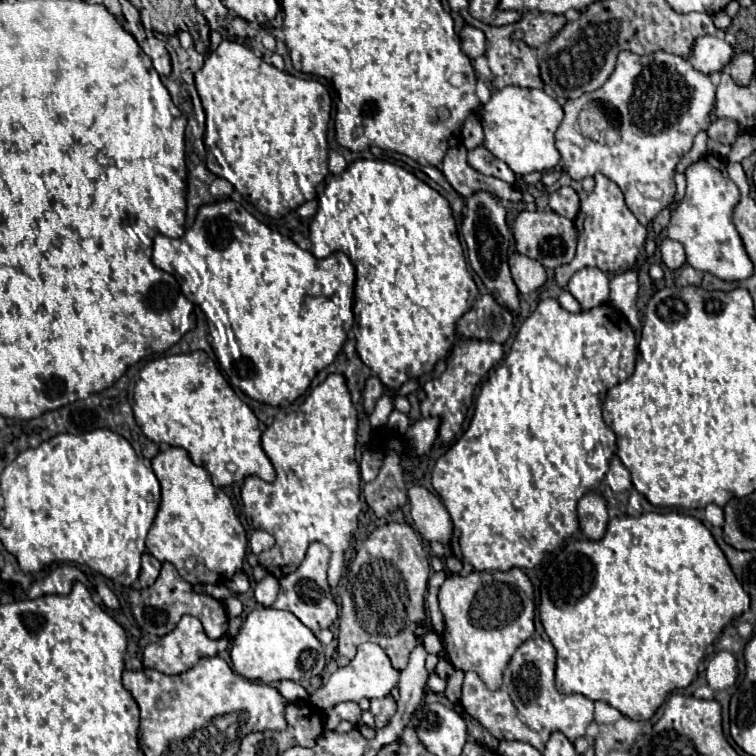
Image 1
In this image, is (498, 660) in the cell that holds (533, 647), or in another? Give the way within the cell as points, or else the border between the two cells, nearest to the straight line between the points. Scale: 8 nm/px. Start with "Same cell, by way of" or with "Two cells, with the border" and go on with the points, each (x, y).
Two cells, with the border (465, 673), (469, 671), (476, 672), (490, 690), (501, 688), (504, 672), (514, 652), (528, 638), (535, 635)

